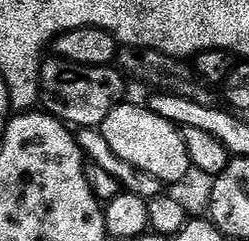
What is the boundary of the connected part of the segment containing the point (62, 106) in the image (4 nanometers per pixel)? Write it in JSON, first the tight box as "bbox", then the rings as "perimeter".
{"bbox":[40,58,125,130],"perimeter":[[[59,58],[45,59],[40,66],[43,107],[76,130],[99,129],[106,114],[110,114],[110,110],[114,110],[125,99],[124,83],[124,73],[112,66],[82,66]]]}

